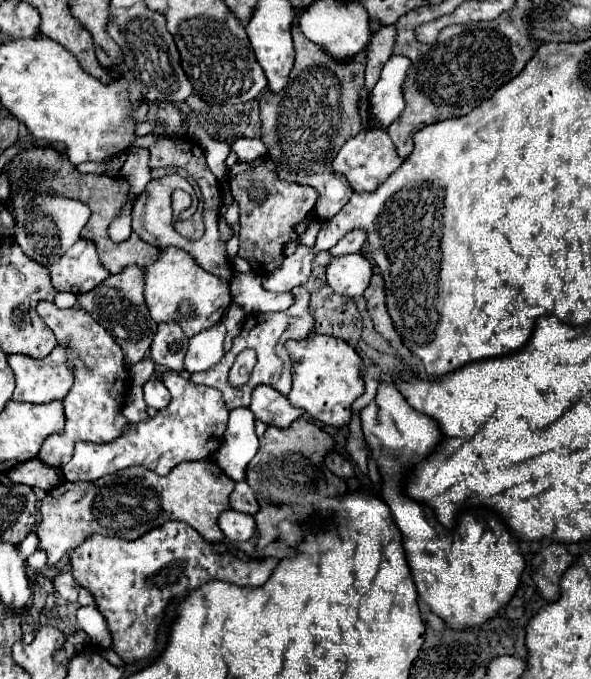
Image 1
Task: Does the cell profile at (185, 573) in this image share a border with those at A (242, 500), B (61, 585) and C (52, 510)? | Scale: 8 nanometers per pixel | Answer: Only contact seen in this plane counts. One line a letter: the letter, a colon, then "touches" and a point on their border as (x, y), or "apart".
A: apart
B: touches (74, 578)
C: touches (145, 533)

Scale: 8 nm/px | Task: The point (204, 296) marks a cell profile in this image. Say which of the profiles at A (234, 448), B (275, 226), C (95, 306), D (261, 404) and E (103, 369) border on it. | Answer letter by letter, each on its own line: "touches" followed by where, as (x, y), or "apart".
A: apart
B: apart
C: touches (145, 299)
D: apart
E: apart

